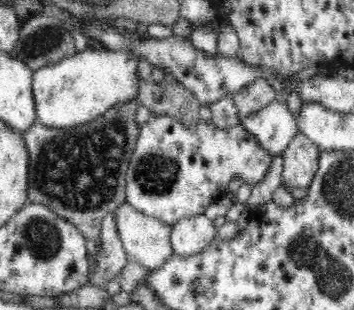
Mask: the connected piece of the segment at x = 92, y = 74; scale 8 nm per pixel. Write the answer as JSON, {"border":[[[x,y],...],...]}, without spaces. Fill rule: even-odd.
{"border":[[[84,48],[76,55],[67,56],[52,64],[35,69],[31,91],[34,95],[35,120],[53,129],[74,128],[88,124],[115,103],[138,95],[138,58],[129,51],[96,51]]]}

